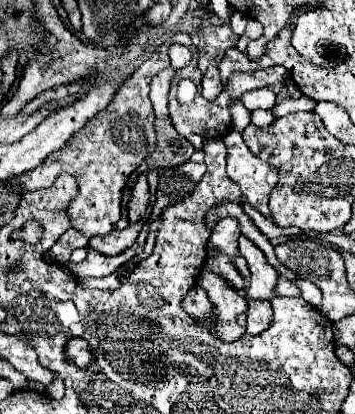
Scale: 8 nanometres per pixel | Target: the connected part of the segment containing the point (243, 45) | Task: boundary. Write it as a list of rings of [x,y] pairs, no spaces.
[[[249,19],[245,33],[239,37],[237,49],[239,49],[239,51],[245,51],[245,49],[247,49],[247,43],[249,43],[251,39],[259,39],[261,35],[263,35],[263,25],[261,25],[259,21],[255,21],[255,19]]]

